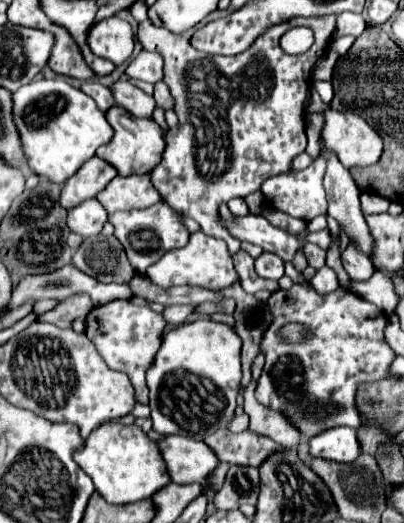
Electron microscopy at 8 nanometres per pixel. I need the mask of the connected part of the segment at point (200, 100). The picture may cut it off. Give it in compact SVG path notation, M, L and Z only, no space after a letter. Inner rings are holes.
M335 16L291 18L291 22L281 22L265 30L243 54L217 55L212 60L191 48L195 30L197 28L173 34L149 20L139 24L137 38L143 50L163 56L163 82L167 82L175 98L175 112L179 116L179 130L167 134L163 160L149 176L155 190L159 190L161 198L175 208L175 212L199 222L205 234L225 240L229 254L237 254L241 246L237 238L217 222L217 206L259 190L267 178L287 172L291 160L305 150L303 102L311 84L311 70L327 52L335 32ZM297 24L309 26L315 32L315 44L301 56L287 56L279 46L279 38Z

